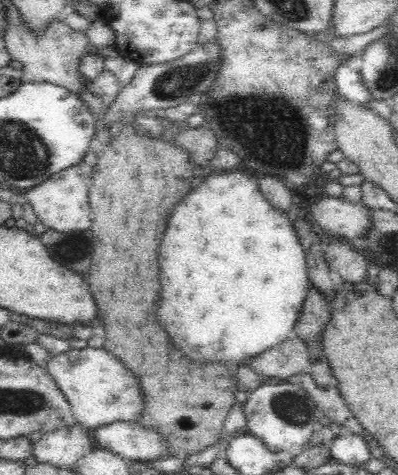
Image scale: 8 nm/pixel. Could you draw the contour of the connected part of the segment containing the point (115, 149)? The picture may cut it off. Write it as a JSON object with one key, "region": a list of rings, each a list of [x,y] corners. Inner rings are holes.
{"region":[[[133,119],[121,122],[113,131],[108,146],[100,151],[98,162],[93,167],[89,187],[89,204],[91,207],[91,233],[93,234],[94,255],[92,269],[89,271],[89,284],[92,297],[98,306],[100,323],[105,330],[103,347],[110,354],[122,360],[126,368],[138,378],[140,388],[144,392],[144,411],[136,419],[143,428],[158,430],[166,440],[168,449],[166,456],[174,456],[175,451],[188,450],[188,453],[202,451],[210,445],[219,443],[224,421],[234,403],[237,391],[237,378],[224,362],[208,361],[204,365],[193,363],[186,354],[182,354],[176,344],[170,341],[168,332],[164,331],[156,320],[156,301],[160,293],[159,254],[166,219],[176,205],[190,190],[190,181],[194,174],[194,164],[184,147],[177,145],[173,136],[164,134],[161,130],[158,138],[152,135],[136,135],[132,127]]]}

